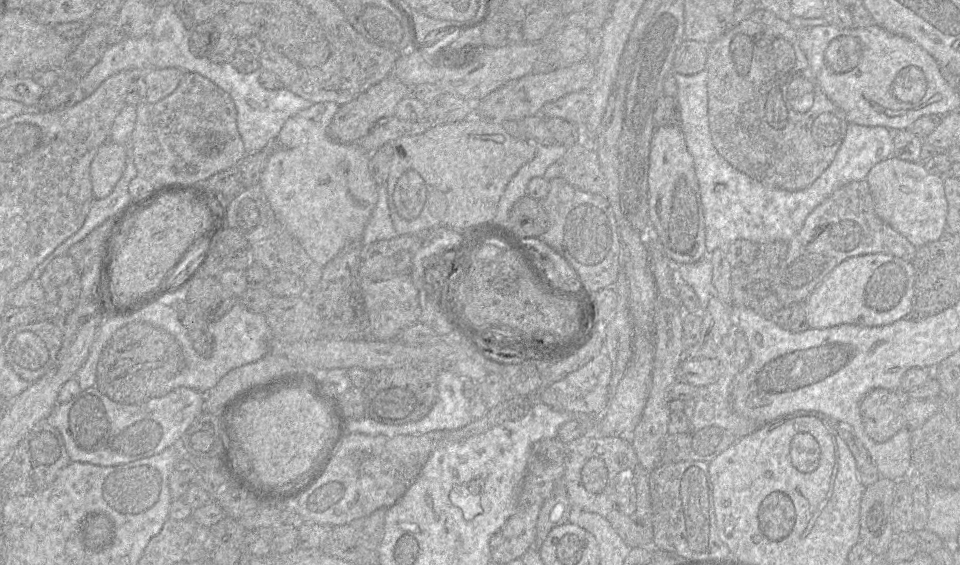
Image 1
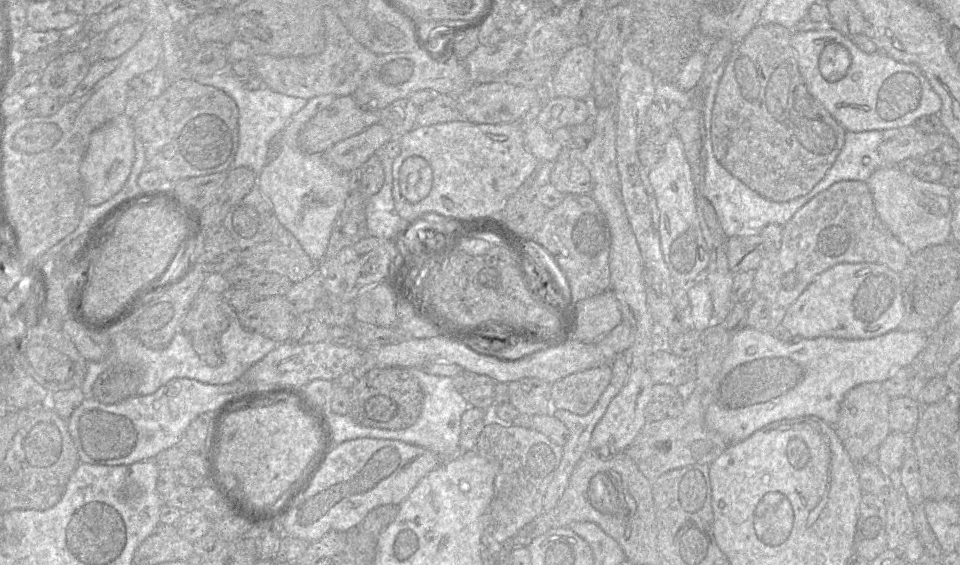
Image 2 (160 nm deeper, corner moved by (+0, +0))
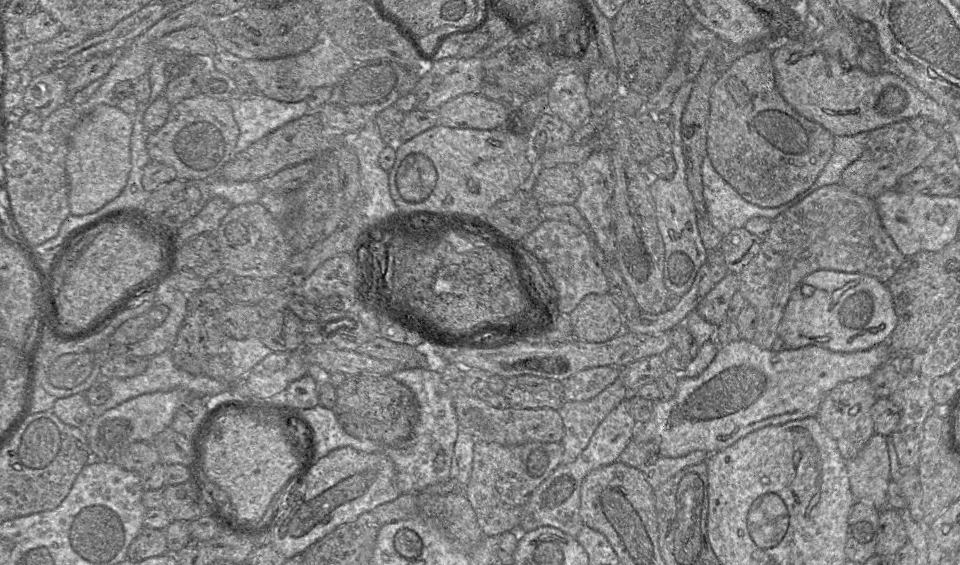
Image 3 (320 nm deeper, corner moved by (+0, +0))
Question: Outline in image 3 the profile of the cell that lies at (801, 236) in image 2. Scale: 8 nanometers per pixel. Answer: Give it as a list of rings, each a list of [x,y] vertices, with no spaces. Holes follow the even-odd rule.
[[[841,183],[825,185],[785,210],[773,220],[767,237],[756,256],[738,274],[738,292],[757,312],[752,342],[770,349],[778,337],[778,326],[791,292],[808,274],[817,270],[862,273],[887,283],[904,261],[905,256],[884,230],[874,199],[858,195]]]

